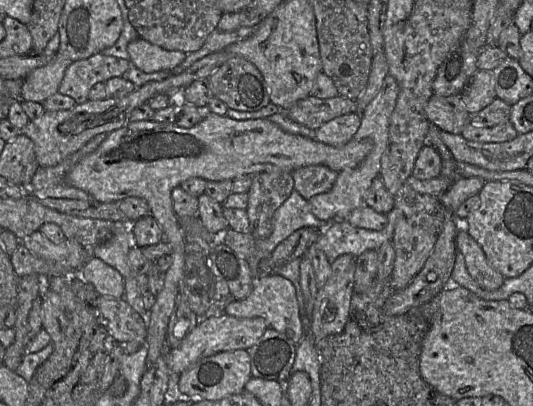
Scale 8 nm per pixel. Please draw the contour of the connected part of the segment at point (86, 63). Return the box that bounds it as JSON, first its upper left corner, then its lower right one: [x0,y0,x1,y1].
[58,54,131,105]

